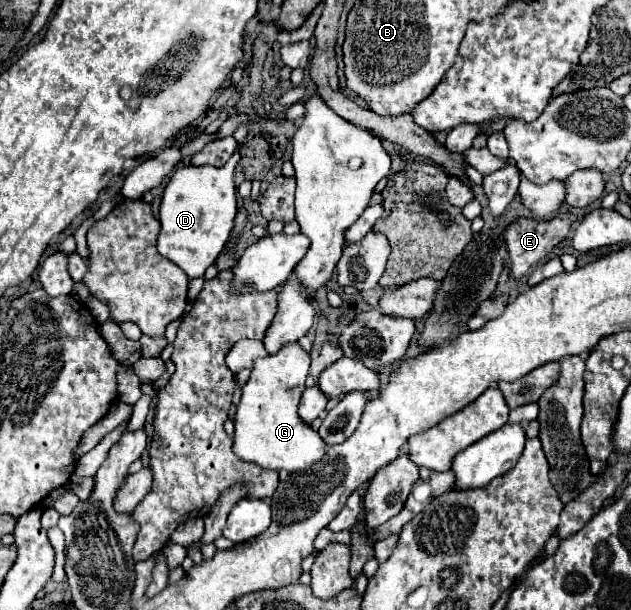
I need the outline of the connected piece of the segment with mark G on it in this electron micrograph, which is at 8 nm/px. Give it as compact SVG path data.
M288 344L280 352L254 362L234 416L234 454L240 460L264 470L284 468L288 472L300 472L326 456L328 444L298 414L298 400L306 388L308 368L310 356L298 344Z

